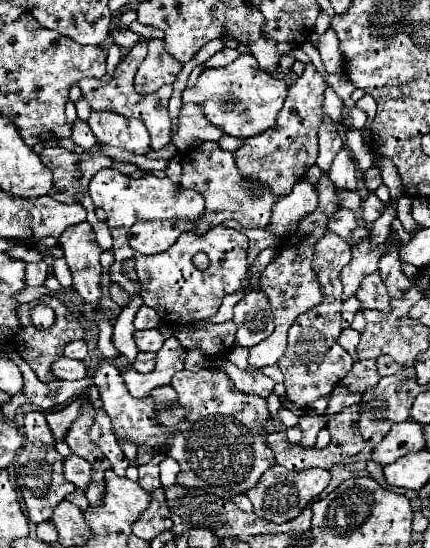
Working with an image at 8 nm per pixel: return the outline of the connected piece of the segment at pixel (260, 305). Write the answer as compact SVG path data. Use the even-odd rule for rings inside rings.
M250 290L234 308L234 322L238 326L236 344L252 348L274 330L274 318L268 298L262 290Z

